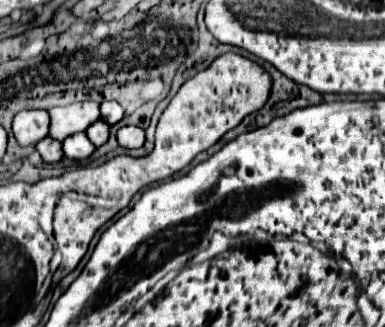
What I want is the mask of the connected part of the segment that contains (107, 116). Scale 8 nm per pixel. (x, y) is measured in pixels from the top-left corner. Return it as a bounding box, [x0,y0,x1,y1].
[100,102,124,126]

